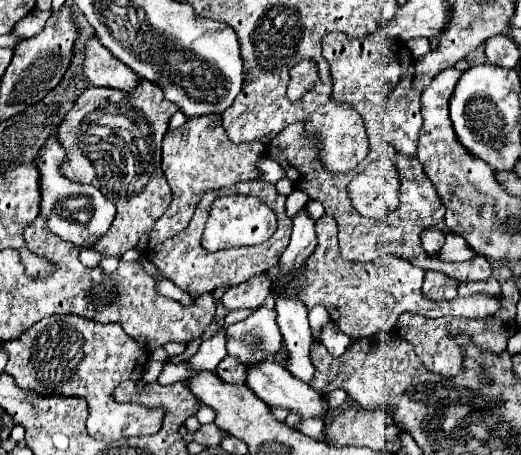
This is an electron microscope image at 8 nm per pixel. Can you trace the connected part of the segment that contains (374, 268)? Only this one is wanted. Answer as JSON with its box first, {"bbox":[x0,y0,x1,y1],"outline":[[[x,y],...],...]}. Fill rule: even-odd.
{"bbox":[283,214,499,340],"outline":[[[323,214],[317,222],[317,246],[313,254],[307,258],[305,266],[293,274],[287,284],[283,284],[289,292],[299,296],[299,300],[307,306],[307,310],[323,304],[331,320],[343,328],[352,340],[364,337],[390,334],[397,324],[397,316],[401,312],[415,312],[425,318],[439,316],[465,316],[465,318],[487,318],[493,316],[499,308],[499,298],[493,296],[467,296],[451,302],[433,302],[423,296],[421,282],[425,276],[423,268],[415,268],[415,264],[389,256],[387,260],[377,260],[373,264],[351,264],[339,256],[337,246],[337,224],[335,218]]]}

